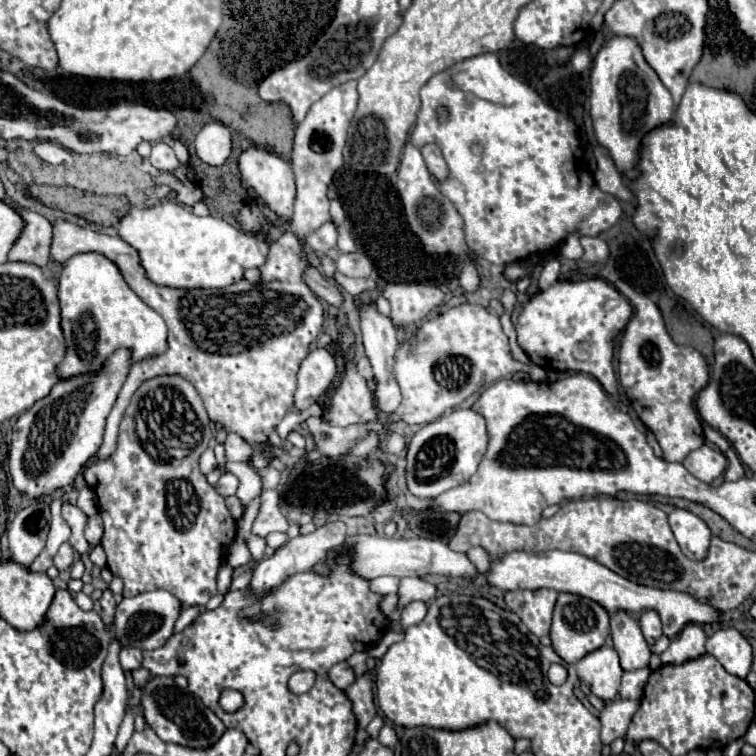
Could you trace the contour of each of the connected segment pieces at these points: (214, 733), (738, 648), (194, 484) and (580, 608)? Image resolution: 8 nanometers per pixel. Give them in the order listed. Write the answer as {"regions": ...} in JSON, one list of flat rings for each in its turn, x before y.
{"regions":[[[154,676,146,688,142,690,142,710,146,716,146,724,156,730,156,734,164,742,174,742,190,748,206,748,212,746,226,730,222,720,218,720,198,696,194,696,188,690,180,690,174,684,174,678,164,678,164,676]],[[734,628,718,630,708,638,708,654,712,654,728,674,746,678,752,664,752,646]],[[156,376,152,380,146,380,134,392,132,402,126,408,126,414,124,414,122,424,120,424,120,436,118,436,116,452,108,460,84,468,84,478,86,478,88,486,94,488,96,496,98,496,98,508,100,508,100,516,104,520,102,548,104,548,104,552,108,556,108,570,114,576,122,578,122,582,124,582,124,596,136,596,136,594,148,592,148,590,168,590,168,592,172,592,180,600,182,608,190,608,190,606,206,604,216,594,216,574,218,574,218,568,224,564,228,548,230,548,230,544,232,544,232,540,236,536,236,520,228,512,228,506,226,506,224,498,214,490,214,486,210,486,206,482,206,476,198,468,198,460,200,460,202,452,208,448,208,444,210,444,212,430,214,428,212,428,212,422,210,422,210,418,208,418,208,414,204,410,200,394,196,392,196,388,188,380,184,380,182,376]],[[560,594,558,602,556,602,556,608,554,608,552,628,550,628,552,648,556,650,556,654,566,664,576,664,580,658,584,658,592,650,606,644,606,640,610,636,608,620,610,620,608,612,598,602,576,596,576,594]]]}

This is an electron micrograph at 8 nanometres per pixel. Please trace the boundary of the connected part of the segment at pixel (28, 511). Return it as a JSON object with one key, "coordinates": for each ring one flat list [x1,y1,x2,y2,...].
{"coordinates":[[36,502,20,510,6,530,12,560,28,568,34,562,34,558,42,552,48,530,50,530,50,506,46,502]]}

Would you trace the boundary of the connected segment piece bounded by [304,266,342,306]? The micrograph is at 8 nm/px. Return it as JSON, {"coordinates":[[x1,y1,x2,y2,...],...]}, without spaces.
{"coordinates":[[308,266,308,268,304,270,304,282,308,284,308,288,310,288,318,298,326,300,328,304,332,304,332,306,340,306,340,304,342,304,342,292,340,292,340,288,338,288,332,280,324,278,314,266]]}

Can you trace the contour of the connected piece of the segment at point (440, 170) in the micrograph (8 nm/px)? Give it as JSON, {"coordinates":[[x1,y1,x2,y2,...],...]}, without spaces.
{"coordinates":[[434,144,424,146,424,148,422,148,422,156,424,156,424,162,426,162,430,174,432,174,438,182,444,182,444,180,448,178,448,166,446,166,446,162,444,162,444,158,442,158,438,146,434,146]]}

